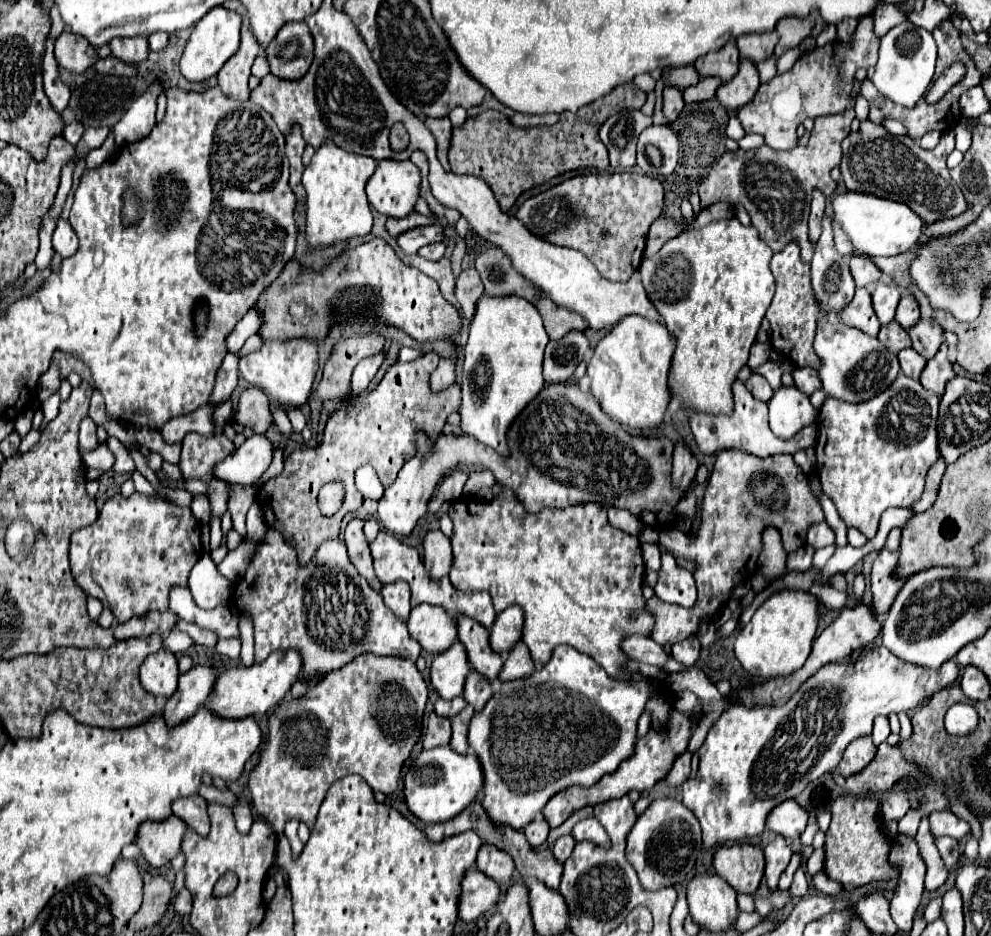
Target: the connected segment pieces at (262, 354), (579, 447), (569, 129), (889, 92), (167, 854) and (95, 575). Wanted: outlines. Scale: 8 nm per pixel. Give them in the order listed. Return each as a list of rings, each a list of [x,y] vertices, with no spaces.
[[[314,339],[268,341],[258,351],[240,359],[240,375],[254,387],[270,395],[278,405],[304,405],[310,397],[312,383],[318,371],[318,345]]]
[[[556,383],[546,385],[538,397],[518,415],[514,425],[508,433],[508,445],[510,445],[510,457],[498,455],[494,449],[486,445],[478,445],[478,441],[470,441],[470,437],[452,437],[452,435],[440,435],[436,443],[430,443],[424,433],[418,433],[418,453],[414,459],[410,459],[402,471],[398,473],[398,479],[386,487],[384,497],[378,503],[378,519],[380,523],[394,535],[408,537],[418,523],[422,515],[428,511],[428,501],[434,495],[434,489],[438,481],[442,479],[444,471],[454,465],[482,465],[490,469],[498,483],[504,487],[510,487],[528,513],[538,513],[546,507],[550,509],[566,509],[570,505],[580,503],[598,503],[602,507],[616,507],[616,509],[628,509],[634,517],[638,517],[642,523],[650,525],[650,513],[660,513],[660,505],[670,505],[672,509],[680,503],[684,493],[672,485],[672,449],[674,443],[666,437],[632,437],[624,431],[622,425],[610,421],[598,405],[598,401],[592,397],[592,393],[582,391],[578,385],[568,383]]]
[[[626,83],[606,97],[582,107],[578,113],[562,113],[560,121],[552,127],[514,127],[498,111],[482,111],[478,117],[468,119],[462,127],[454,127],[450,145],[450,167],[452,173],[470,173],[484,179],[494,191],[496,201],[502,211],[510,211],[522,191],[542,185],[556,175],[574,171],[580,167],[608,169],[608,153],[598,139],[598,129],[602,123],[622,111],[640,109],[646,103],[646,93],[634,83]]]
[[[900,23],[892,27],[880,41],[880,55],[876,63],[876,73],[872,75],[872,83],[886,99],[902,107],[912,107],[918,103],[918,99],[924,97],[928,85],[932,83],[934,65],[936,65],[936,43],[932,33],[914,27],[912,23]]]
[[[174,815],[166,821],[144,821],[134,843],[152,867],[162,867],[178,855],[184,831],[186,823]]]
[[[140,493],[108,499],[96,523],[74,531],[74,537],[70,537],[70,569],[74,581],[86,595],[100,599],[102,605],[108,607],[120,623],[154,609],[166,609],[166,593],[170,585],[186,585],[188,573],[200,555],[200,523],[194,519],[192,511]]]

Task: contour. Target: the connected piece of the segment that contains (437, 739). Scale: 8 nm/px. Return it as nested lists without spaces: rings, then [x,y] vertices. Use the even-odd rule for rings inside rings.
[[[430,713],[428,731],[426,731],[426,735],[424,735],[422,747],[424,747],[424,749],[432,749],[432,747],[448,745],[448,743],[450,743],[450,719],[438,717],[436,713]]]

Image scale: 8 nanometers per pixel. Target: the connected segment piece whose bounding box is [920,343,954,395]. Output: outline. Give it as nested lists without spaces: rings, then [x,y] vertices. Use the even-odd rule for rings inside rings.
[[[942,343],[940,349],[938,349],[938,353],[932,359],[928,359],[928,363],[924,367],[924,373],[920,375],[920,383],[928,391],[942,395],[946,383],[952,377],[954,377],[954,369],[952,369],[952,363],[948,361],[948,345]]]

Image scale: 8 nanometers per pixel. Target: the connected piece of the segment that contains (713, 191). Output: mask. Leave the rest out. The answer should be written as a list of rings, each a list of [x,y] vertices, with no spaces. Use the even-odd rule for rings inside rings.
[[[854,109],[814,119],[808,143],[796,145],[790,151],[774,151],[768,145],[752,151],[726,151],[698,189],[700,207],[706,209],[718,201],[742,205],[752,219],[752,227],[758,229],[760,237],[774,249],[774,253],[780,253],[790,241],[796,241],[800,245],[800,257],[810,263],[810,257],[814,255],[814,245],[808,241],[812,191],[820,189],[826,197],[836,191],[836,181],[830,177],[830,171],[840,165],[840,143],[850,133],[852,119]]]

